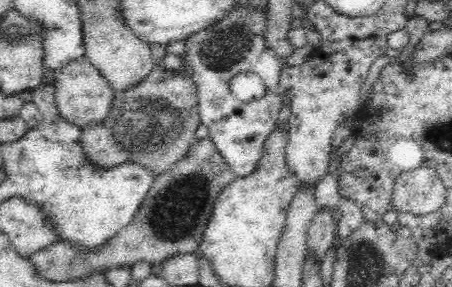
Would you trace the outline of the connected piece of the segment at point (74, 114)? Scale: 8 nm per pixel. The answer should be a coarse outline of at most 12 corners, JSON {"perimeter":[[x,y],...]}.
{"perimeter":[[83,55],[54,72],[60,115],[106,120],[114,87]]}

